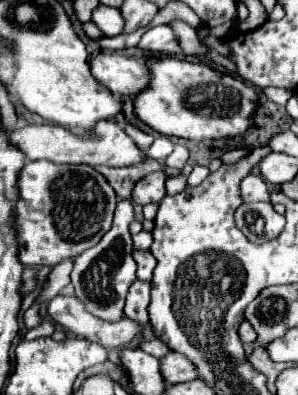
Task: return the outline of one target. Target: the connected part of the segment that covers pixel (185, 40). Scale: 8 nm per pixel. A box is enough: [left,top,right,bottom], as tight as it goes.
[168,21,206,55]

